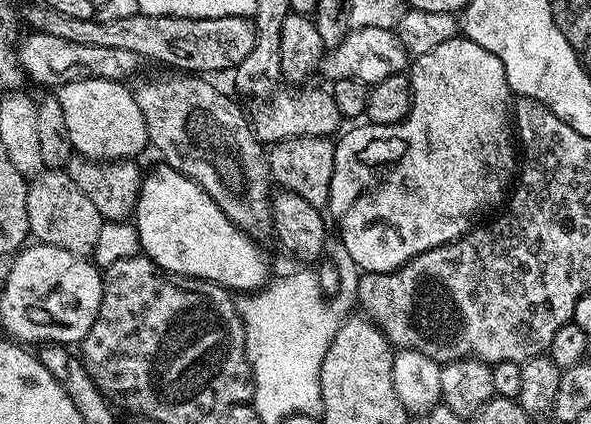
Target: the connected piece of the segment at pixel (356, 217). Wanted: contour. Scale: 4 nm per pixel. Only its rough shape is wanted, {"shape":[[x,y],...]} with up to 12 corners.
{"shape":[[458,35],[335,142],[326,209],[392,273],[505,204],[506,71]]}

